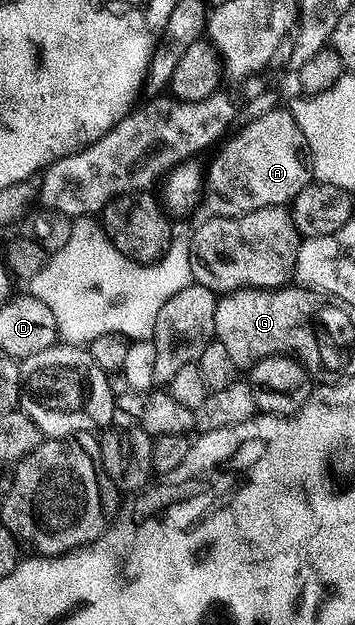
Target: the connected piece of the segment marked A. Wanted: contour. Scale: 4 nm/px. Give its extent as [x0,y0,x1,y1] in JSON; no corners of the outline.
[206,109,314,213]

